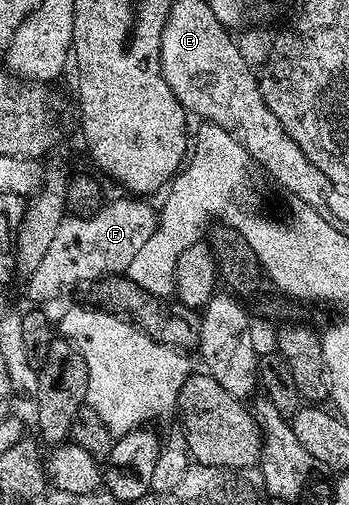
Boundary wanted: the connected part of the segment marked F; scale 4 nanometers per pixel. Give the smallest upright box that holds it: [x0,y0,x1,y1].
[24,197,159,305]

